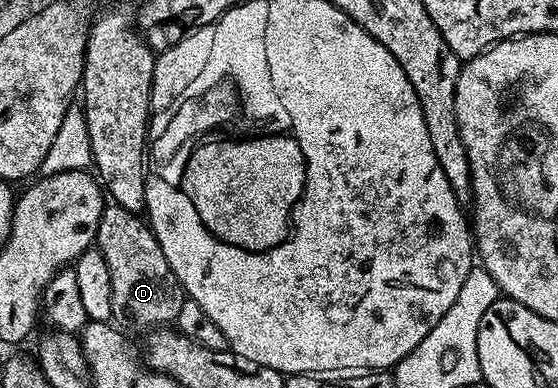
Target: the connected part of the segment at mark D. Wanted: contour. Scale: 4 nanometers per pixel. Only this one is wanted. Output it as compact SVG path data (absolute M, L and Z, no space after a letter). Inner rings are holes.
M111 203L103 210L95 240L101 255L105 255L105 263L109 266L109 284L113 286L111 321L127 331L132 331L131 329L150 331L174 323L181 311L185 294L173 267L169 267L169 259L165 259L165 251L161 251L159 241L150 224L140 214L130 213L125 211L125 207Z

